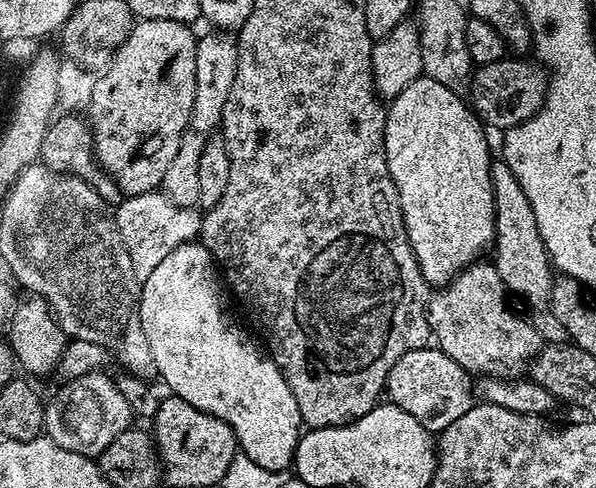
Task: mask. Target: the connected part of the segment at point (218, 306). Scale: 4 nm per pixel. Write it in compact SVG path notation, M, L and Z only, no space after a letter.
M190 242L179 246L175 250L171 250L171 254L167 254L167 258L163 258L163 262L159 262L159 266L155 266L155 270L151 270L151 274L141 284L139 318L143 326L143 334L147 334L147 346L151 346L153 367L156 375L158 377L161 375L165 379L165 384L169 387L168 391L172 395L183 398L183 402L191 402L191 406L195 406L199 410L203 410L207 414L227 422L227 426L231 426L231 430L237 439L240 455L251 458L251 462L256 462L257 465L263 466L272 472L285 472L292 465L293 455L297 449L297 443L301 440L303 431L303 421L299 414L299 406L295 402L295 394L291 394L291 386L287 386L283 374L277 369L277 363L262 351L260 347L257 349L255 345L249 344L244 330L225 313L225 300L221 297L221 288L223 292L223 284L219 279L218 265L215 263L211 253L205 249L205 245L200 242Z

